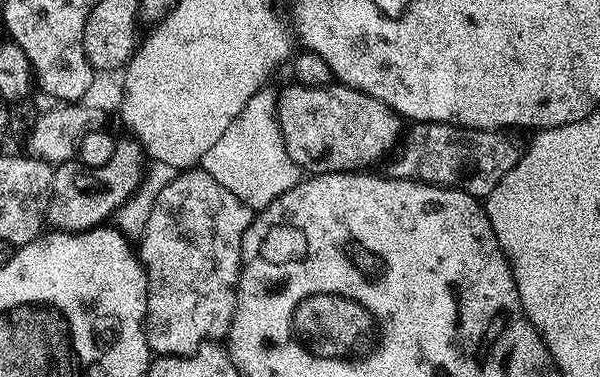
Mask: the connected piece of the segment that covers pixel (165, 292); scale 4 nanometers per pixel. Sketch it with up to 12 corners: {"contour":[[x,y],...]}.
{"contour":[[202,169],[137,243],[147,344],[228,338],[252,208]]}

